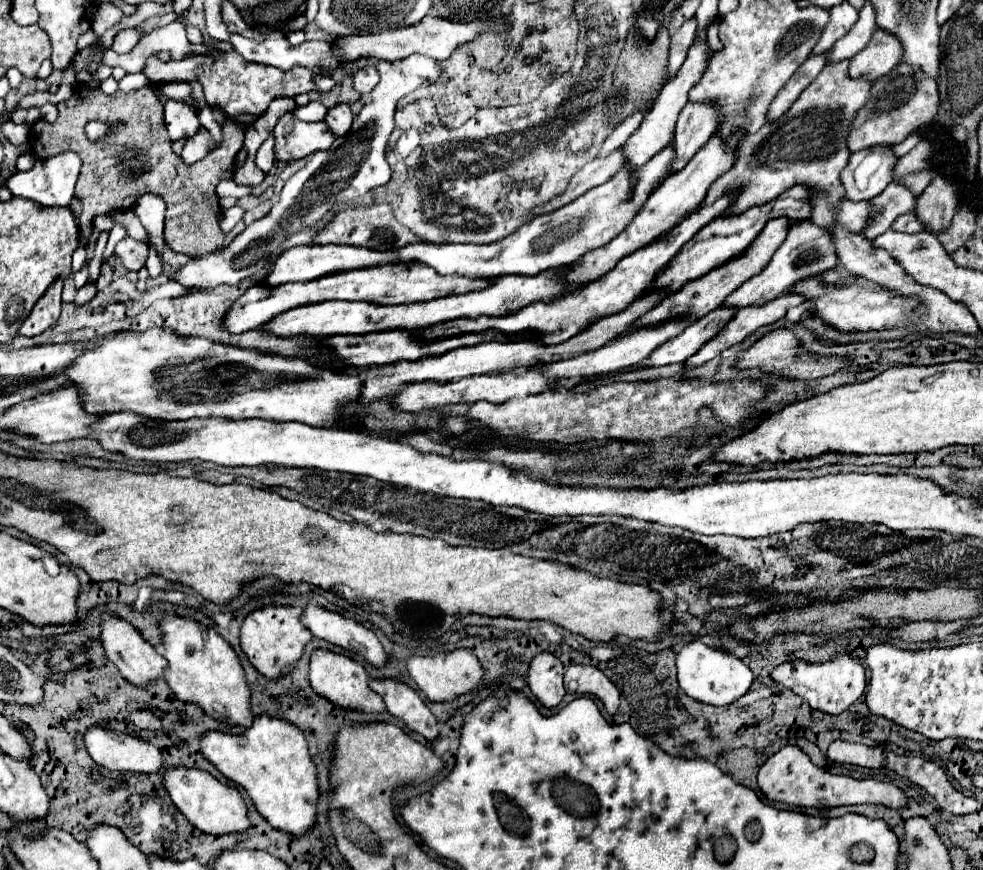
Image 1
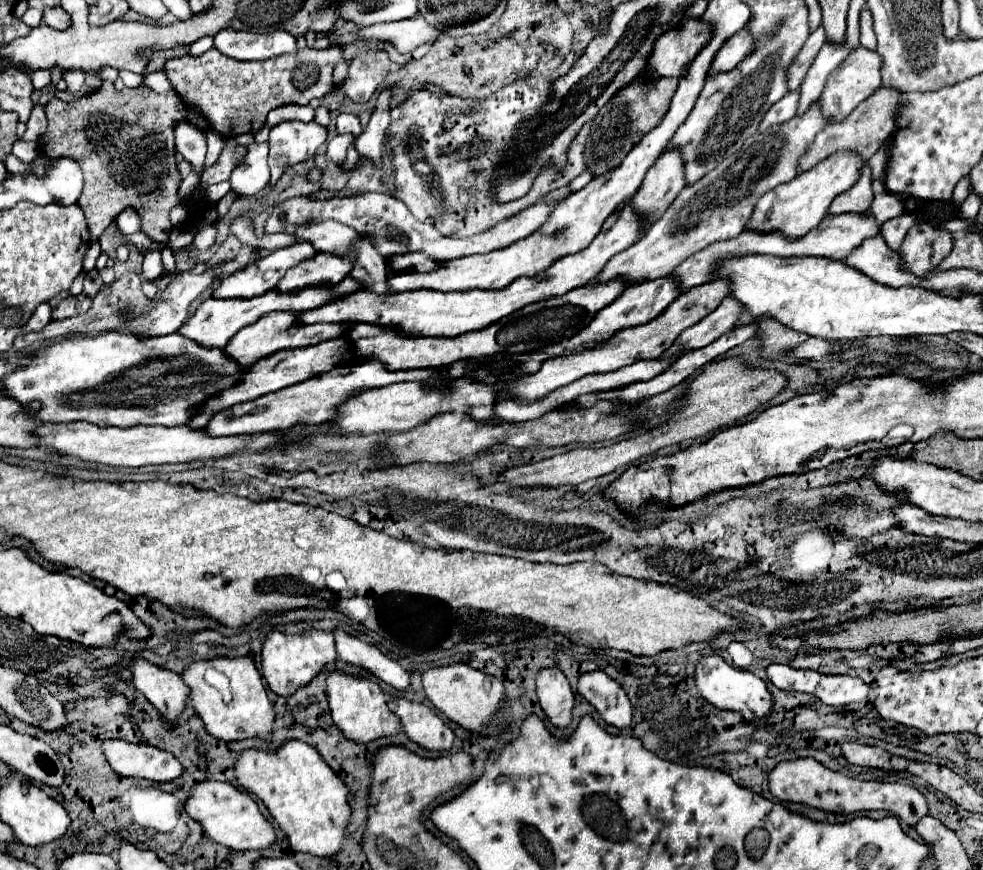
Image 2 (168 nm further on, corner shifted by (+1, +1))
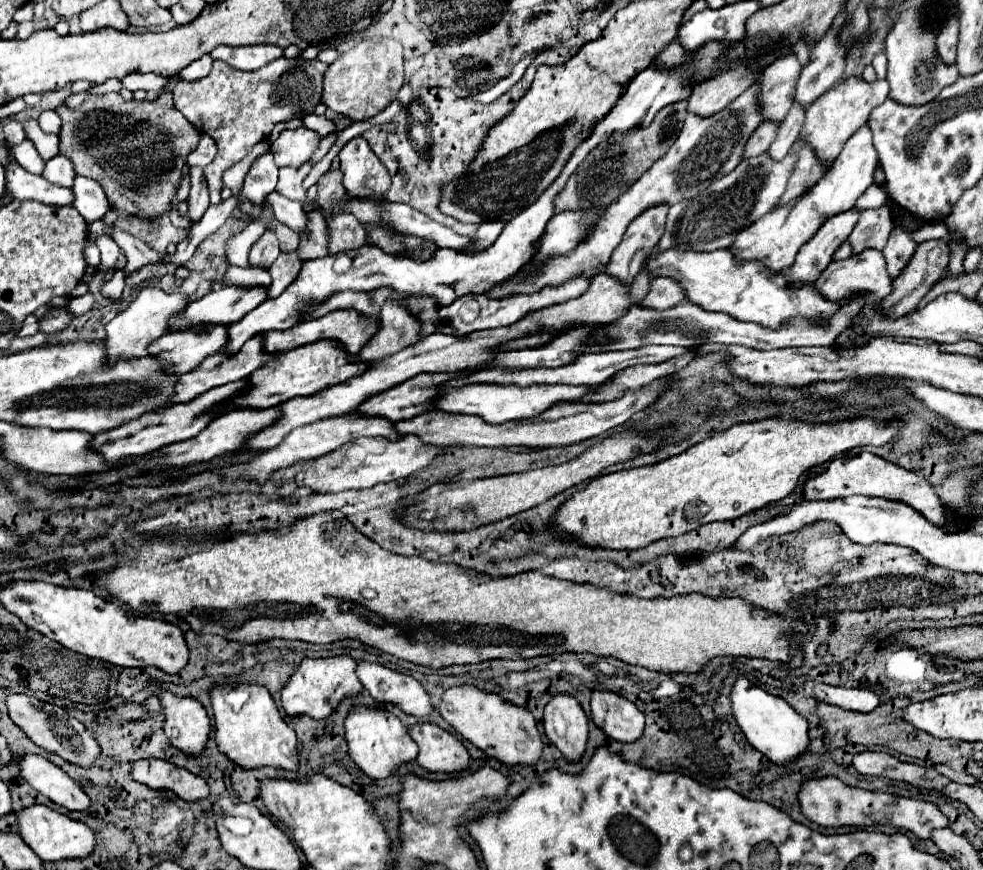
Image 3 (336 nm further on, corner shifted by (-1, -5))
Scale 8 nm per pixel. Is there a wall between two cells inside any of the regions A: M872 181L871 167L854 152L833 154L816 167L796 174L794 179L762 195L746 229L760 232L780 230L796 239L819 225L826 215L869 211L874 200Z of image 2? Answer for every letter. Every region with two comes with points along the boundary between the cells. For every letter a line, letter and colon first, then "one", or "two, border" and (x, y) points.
A: two, border (866, 163), (858, 169), (859, 175), (857, 179), (831, 201), (828, 208), (829, 213)

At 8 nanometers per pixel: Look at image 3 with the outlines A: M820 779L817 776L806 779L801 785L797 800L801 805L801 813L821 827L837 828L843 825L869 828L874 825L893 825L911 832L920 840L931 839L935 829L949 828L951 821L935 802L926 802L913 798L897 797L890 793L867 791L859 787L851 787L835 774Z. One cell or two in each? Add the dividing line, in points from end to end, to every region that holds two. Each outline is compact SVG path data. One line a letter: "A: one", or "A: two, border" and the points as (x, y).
A: one

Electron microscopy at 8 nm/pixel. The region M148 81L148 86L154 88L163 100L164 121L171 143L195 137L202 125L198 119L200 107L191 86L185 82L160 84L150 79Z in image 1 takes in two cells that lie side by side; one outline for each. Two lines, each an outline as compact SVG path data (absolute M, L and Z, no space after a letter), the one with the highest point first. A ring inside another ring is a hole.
M148 79L148 81L148 86L151 86L151 88L154 88L154 90L158 92L158 95L161 96L161 100L175 100L175 102L183 102L183 104L186 104L189 108L198 113L198 109L200 109L200 107L197 100L195 100L192 88L188 83L172 82L160 84L150 79Z
M166 100L164 103L164 121L171 143L178 140L188 141L202 127L198 113L183 102Z

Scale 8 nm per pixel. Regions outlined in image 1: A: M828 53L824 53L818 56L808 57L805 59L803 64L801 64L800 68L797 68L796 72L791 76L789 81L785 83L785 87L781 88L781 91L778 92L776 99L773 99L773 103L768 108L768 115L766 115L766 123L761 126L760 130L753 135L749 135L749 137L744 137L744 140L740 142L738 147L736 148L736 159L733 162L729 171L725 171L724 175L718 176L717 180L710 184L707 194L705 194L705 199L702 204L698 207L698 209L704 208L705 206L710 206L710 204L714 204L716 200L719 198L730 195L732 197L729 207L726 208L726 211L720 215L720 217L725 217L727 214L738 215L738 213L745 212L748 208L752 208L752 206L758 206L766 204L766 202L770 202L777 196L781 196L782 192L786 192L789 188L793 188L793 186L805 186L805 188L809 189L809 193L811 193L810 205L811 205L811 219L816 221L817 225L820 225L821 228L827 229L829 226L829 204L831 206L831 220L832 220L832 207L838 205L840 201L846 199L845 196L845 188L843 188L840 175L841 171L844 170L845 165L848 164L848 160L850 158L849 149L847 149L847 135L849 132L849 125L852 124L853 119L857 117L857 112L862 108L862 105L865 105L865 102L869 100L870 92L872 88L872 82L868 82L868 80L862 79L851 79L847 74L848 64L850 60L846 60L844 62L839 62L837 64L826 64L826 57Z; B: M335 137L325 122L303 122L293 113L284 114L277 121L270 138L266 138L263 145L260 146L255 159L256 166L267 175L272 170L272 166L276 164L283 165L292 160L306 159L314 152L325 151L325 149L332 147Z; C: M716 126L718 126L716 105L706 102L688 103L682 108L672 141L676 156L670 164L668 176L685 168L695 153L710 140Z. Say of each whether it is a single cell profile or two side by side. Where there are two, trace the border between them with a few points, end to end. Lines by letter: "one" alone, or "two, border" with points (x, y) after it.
A: two, border (826, 64), (782, 115), (773, 121), (766, 121)
B: two, border (271, 135), (273, 139), (274, 160), (277, 163)
C: one

